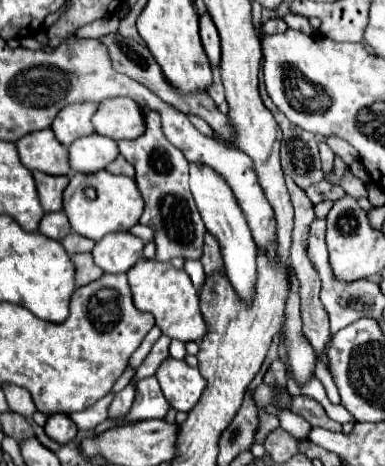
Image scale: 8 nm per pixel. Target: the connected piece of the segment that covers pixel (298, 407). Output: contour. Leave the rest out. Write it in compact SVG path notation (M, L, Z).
M292 397L292 405L290 405L290 411L302 415L310 425L316 425L316 427L324 427L328 431L342 431L342 425L332 421L326 411L322 409L322 405L310 397Z

